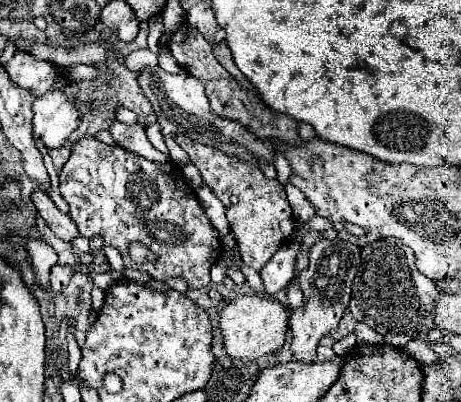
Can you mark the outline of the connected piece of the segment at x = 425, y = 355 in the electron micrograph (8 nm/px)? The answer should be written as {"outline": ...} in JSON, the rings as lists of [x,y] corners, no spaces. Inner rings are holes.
{"outline":[[[417,339],[409,341],[405,349],[407,349],[407,353],[409,353],[413,359],[417,359],[421,365],[427,365],[427,363],[429,363],[429,367],[433,367],[435,363],[441,361],[441,357],[439,357],[431,347],[427,347],[425,343],[421,343],[421,341],[417,341]]]}

